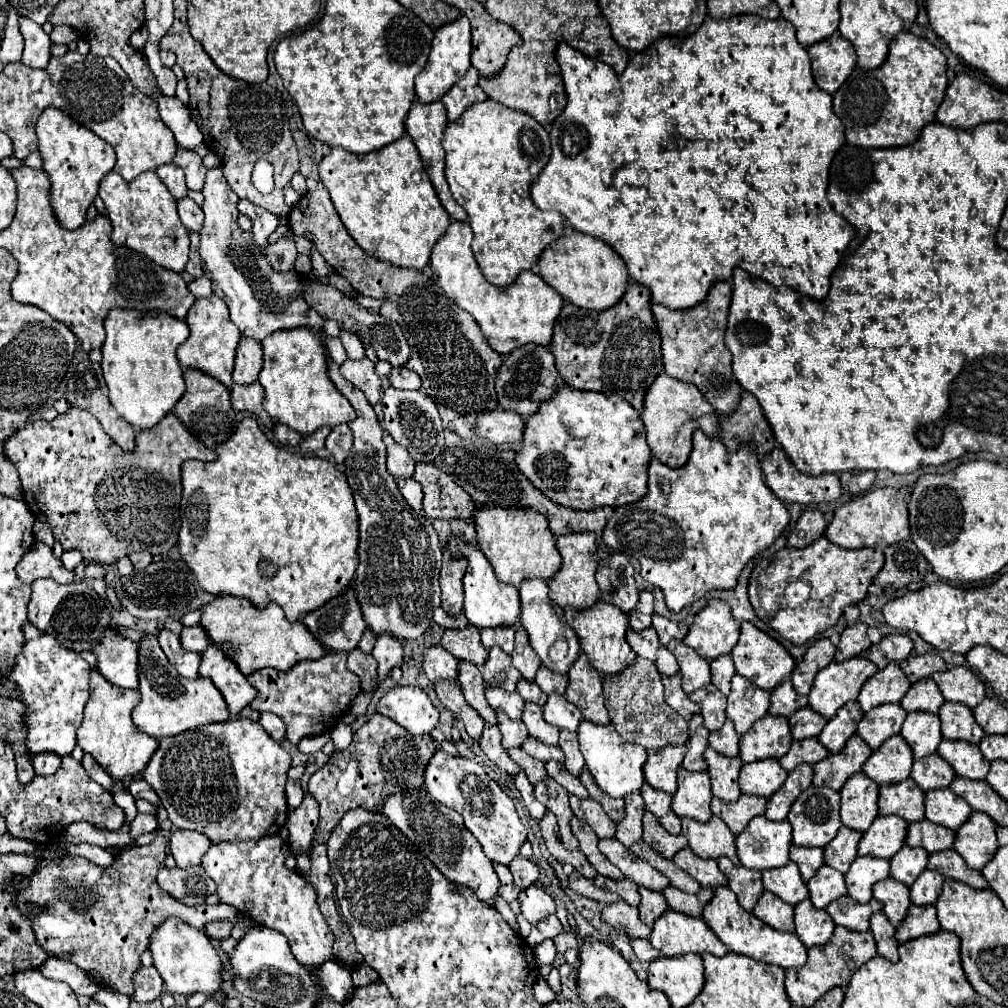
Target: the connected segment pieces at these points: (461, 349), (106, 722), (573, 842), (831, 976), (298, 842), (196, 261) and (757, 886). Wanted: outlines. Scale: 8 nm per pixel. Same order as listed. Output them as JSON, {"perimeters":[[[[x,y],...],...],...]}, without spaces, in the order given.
{"perimeters":[[[[321,185],[303,195],[293,207],[289,215],[289,229],[293,235],[311,235],[315,249],[341,277],[349,281],[357,293],[383,299],[381,315],[395,321],[411,345],[411,359],[405,367],[421,375],[423,391],[429,397],[439,397],[443,405],[461,415],[483,413],[497,407],[497,401],[489,391],[495,389],[495,377],[503,363],[503,355],[489,347],[479,325],[475,325],[475,319],[467,311],[459,309],[431,277],[423,271],[389,265],[359,249],[341,223],[329,193]]],[[[91,669],[91,679],[89,679],[89,701],[85,705],[85,719],[81,727],[77,729],[77,745],[95,757],[95,761],[115,779],[123,779],[125,775],[137,775],[139,771],[145,769],[147,761],[159,747],[157,739],[151,735],[143,733],[141,729],[135,727],[131,719],[133,707],[139,703],[139,691],[123,689],[117,685],[111,685],[97,669]]],[[[547,777],[547,779],[543,779],[543,783],[535,785],[535,797],[557,817],[559,835],[561,835],[563,845],[567,849],[577,849],[579,843],[577,843],[577,839],[575,839],[575,835],[571,833],[571,827],[569,827],[569,819],[573,817],[573,813],[571,813],[571,807],[569,807],[567,791],[555,779]]],[[[835,927],[833,937],[825,945],[817,945],[817,947],[809,949],[809,955],[807,955],[807,961],[803,967],[785,971],[785,991],[787,991],[789,1001],[795,1007],[811,1007],[829,989],[833,989],[833,987],[845,989],[849,985],[849,979],[853,977],[853,973],[875,955],[877,955],[877,949],[875,949],[875,939],[873,939],[871,931],[859,933],[859,931]]],[[[309,793],[305,795],[299,809],[289,811],[289,815],[287,815],[285,825],[289,829],[289,841],[291,841],[293,847],[299,849],[299,853],[303,853],[303,855],[297,857],[297,867],[303,869],[303,871],[307,871],[311,867],[307,853],[309,853],[309,847],[311,847],[311,839],[313,839],[317,821],[319,821],[319,805]]],[[[191,233],[191,253],[189,253],[189,263],[185,267],[185,273],[189,273],[191,277],[203,275],[203,263],[199,257],[199,233]]],[[[719,857],[717,863],[719,863],[719,869],[727,875],[729,887],[737,895],[739,905],[745,911],[751,911],[763,893],[761,873],[747,869],[743,865],[733,865],[727,857]]]]}

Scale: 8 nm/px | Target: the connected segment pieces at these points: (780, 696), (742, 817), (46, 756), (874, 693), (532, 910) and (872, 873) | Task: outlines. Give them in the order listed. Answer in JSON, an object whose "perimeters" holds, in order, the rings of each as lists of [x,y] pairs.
{"perimeters":[[[[785,679],[779,687],[775,687],[771,691],[769,713],[775,715],[775,717],[791,717],[795,711],[803,709],[805,705],[807,705],[805,697],[795,693],[795,689],[791,685],[791,679]]],[[[741,795],[735,803],[725,803],[723,799],[713,797],[711,811],[713,815],[721,817],[727,823],[733,835],[739,835],[753,817],[765,813],[765,805],[767,805],[767,799],[755,797],[755,795]]],[[[39,753],[33,757],[35,775],[53,775],[61,765],[61,759],[55,753]]],[[[889,663],[885,669],[877,671],[873,677],[865,681],[857,701],[861,709],[867,713],[883,703],[899,703],[901,697],[909,691],[909,687],[911,683],[905,677],[905,673],[899,669],[899,665]]],[[[531,885],[529,889],[523,889],[519,893],[519,901],[525,919],[533,925],[549,915],[555,915],[555,901],[543,887]]],[[[857,857],[845,875],[847,895],[859,903],[871,901],[871,889],[877,881],[889,877],[889,861],[879,857]]]]}

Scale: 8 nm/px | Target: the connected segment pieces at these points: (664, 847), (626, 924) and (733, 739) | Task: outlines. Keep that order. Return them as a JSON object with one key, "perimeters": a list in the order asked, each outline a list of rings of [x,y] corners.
{"perimeters":[[[[645,811],[645,817],[643,817],[643,841],[649,847],[653,847],[655,851],[659,851],[665,859],[671,859],[679,849],[683,849],[687,845],[687,837],[685,835],[667,833],[659,825],[655,815],[649,813],[649,811]]],[[[617,901],[617,903],[607,903],[601,911],[601,919],[605,923],[609,923],[615,929],[625,931],[629,937],[637,937],[637,939],[649,939],[651,935],[651,927],[647,927],[641,919],[639,919],[639,911],[637,907],[627,905],[625,901]]],[[[731,719],[725,721],[721,733],[719,731],[713,731],[709,735],[709,747],[713,747],[721,755],[737,757],[737,753],[739,753],[739,735],[737,735]]]]}

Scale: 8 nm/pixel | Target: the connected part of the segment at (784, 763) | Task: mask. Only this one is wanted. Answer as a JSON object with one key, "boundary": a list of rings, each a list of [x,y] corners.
{"boundary":[[[801,739],[801,741],[791,743],[791,749],[779,759],[779,763],[785,771],[793,771],[799,763],[815,765],[821,759],[825,759],[827,755],[829,755],[829,751],[817,739]]]}

